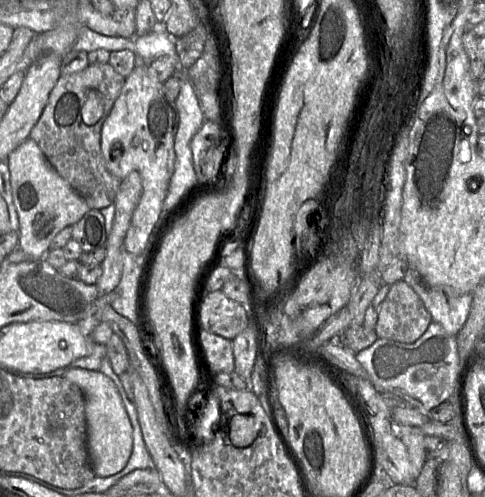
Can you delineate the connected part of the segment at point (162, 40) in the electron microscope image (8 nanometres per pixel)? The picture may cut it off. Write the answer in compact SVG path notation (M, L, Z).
M165 25L154 29L143 36L134 36L135 53L142 62L150 62L161 56L178 56L176 38L165 30Z

